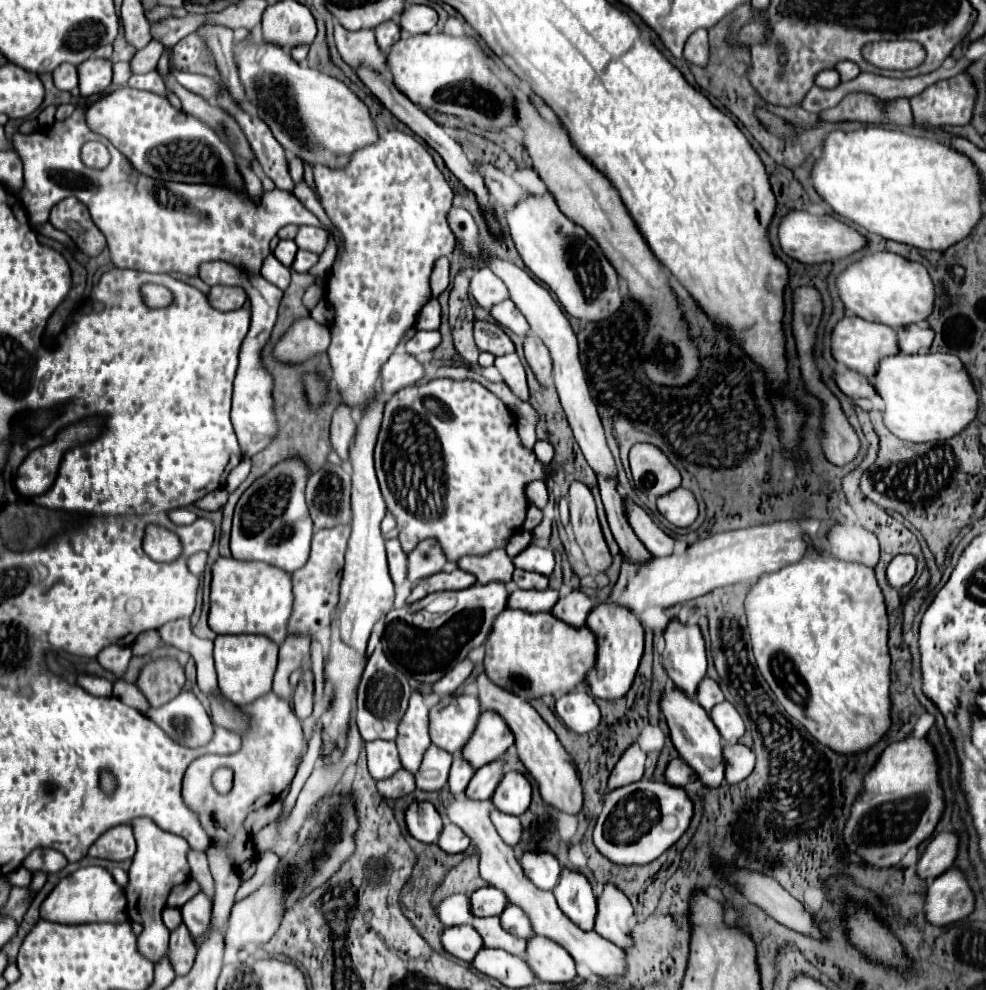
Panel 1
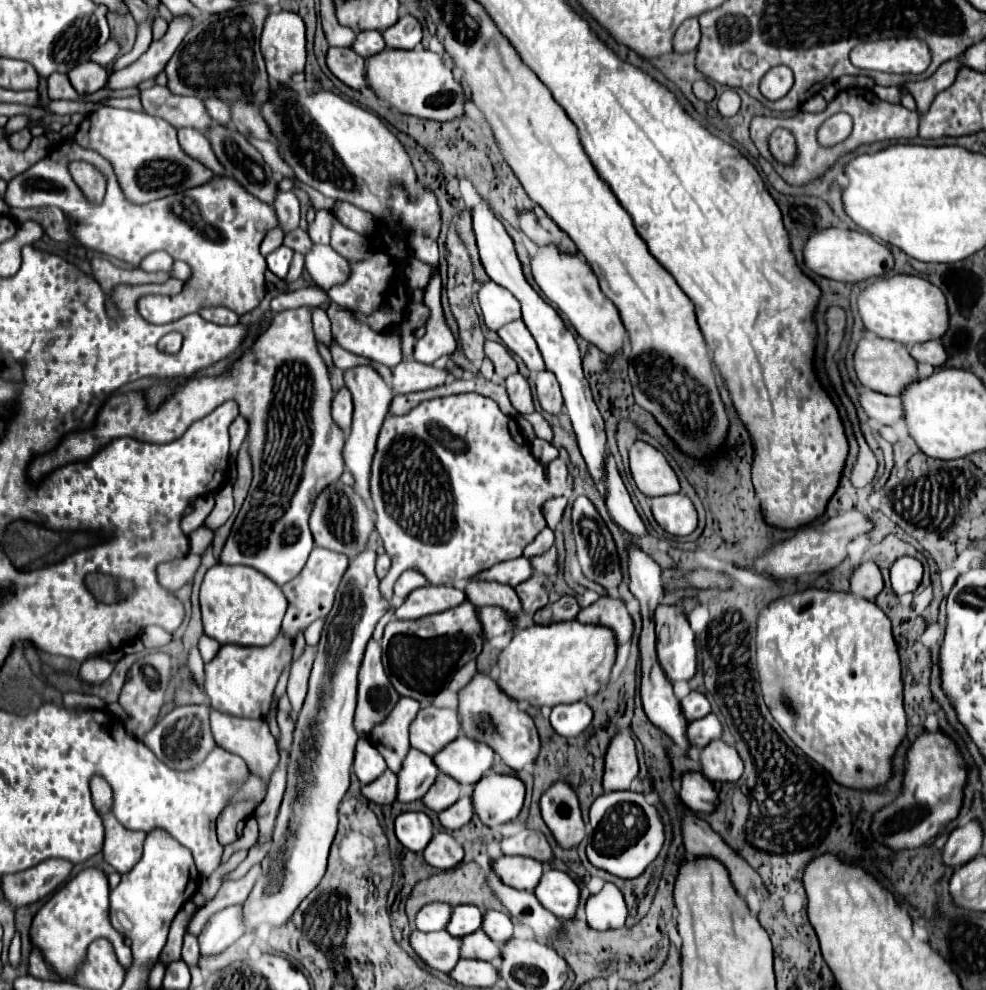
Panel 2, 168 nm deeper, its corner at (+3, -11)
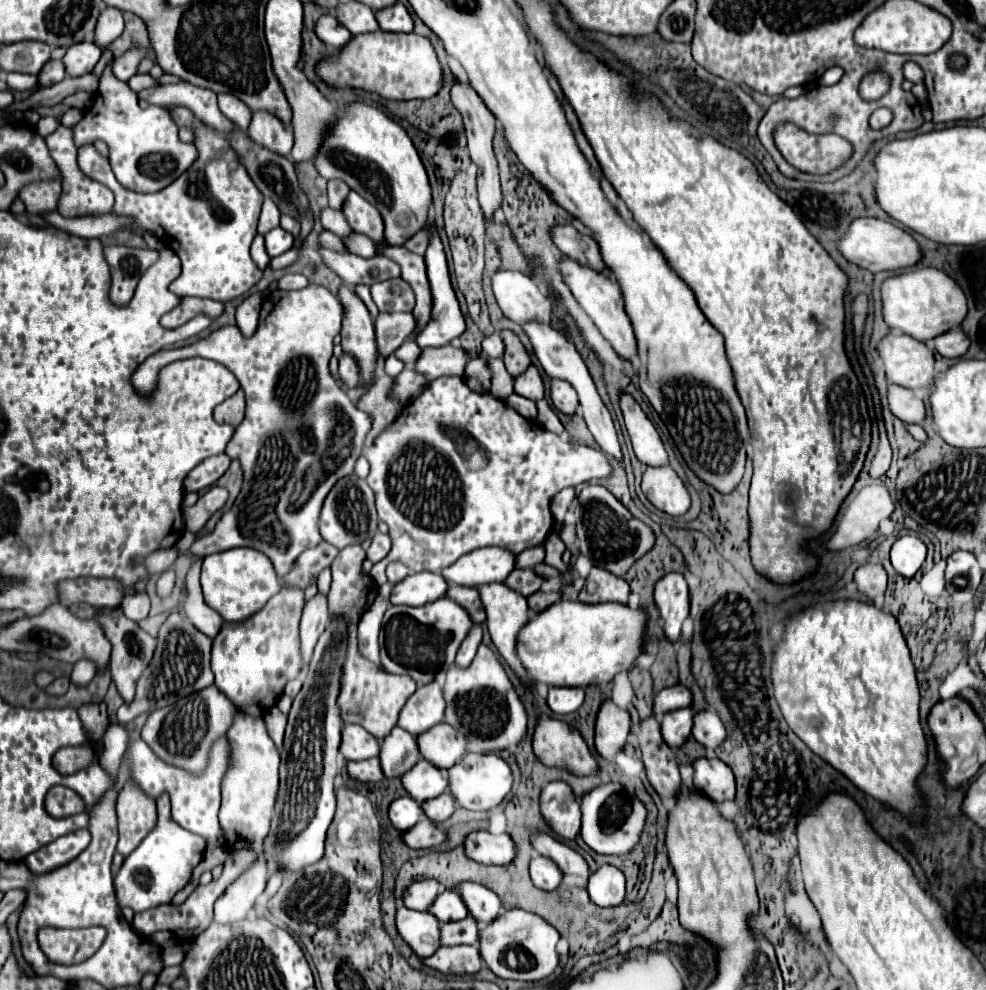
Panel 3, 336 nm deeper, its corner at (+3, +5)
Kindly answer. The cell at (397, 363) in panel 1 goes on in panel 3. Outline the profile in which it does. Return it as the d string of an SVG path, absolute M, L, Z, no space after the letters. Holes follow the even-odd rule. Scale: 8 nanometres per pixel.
M447 344L441 348L425 348L413 368L427 380L435 380L441 376L463 376L467 362L469 354L463 348Z

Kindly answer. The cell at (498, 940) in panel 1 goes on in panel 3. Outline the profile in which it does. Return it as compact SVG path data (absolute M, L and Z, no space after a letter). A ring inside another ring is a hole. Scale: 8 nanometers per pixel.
M469 916L459 922L447 922L441 924L441 946L457 946L457 944L469 944L479 948L479 926Z

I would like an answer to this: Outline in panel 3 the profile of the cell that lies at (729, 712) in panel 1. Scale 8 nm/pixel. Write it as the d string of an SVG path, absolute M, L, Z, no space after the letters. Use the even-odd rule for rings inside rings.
M691 708L673 710L667 712L661 720L661 736L665 736L665 744L669 744L669 748L675 750L689 738L691 726L693 726Z

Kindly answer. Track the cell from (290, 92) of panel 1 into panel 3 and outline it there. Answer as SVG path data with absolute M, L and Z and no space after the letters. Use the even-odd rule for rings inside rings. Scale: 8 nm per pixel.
M361 102L349 104L347 110L339 114L335 128L327 134L313 164L323 178L345 180L351 190L381 212L385 240L389 244L405 244L425 226L425 216L433 204L425 166L407 132L379 108Z

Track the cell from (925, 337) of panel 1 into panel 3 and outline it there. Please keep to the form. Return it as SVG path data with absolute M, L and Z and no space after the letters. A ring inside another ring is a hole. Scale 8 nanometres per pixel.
M953 328L933 340L935 350L945 358L961 358L969 350L969 338L961 328Z

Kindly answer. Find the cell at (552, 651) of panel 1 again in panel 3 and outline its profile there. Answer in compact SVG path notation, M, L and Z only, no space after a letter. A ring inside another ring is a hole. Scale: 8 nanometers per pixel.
M555 602L543 610L535 620L529 620L517 640L517 654L535 682L549 686L589 686L607 684L617 672L629 672L643 652L647 634L647 612L643 608L629 608L617 602L583 604L583 602Z

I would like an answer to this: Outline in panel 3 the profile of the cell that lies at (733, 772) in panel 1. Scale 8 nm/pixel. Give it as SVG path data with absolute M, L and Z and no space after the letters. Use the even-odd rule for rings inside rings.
M701 710L693 718L693 736L707 750L715 750L725 740L725 726L713 710Z

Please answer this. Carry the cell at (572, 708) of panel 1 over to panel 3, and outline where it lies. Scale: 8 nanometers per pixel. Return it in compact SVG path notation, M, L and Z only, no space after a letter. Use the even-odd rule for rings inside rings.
M553 686L553 688L549 688L547 704L555 714L571 714L583 704L583 696L585 696L583 688Z

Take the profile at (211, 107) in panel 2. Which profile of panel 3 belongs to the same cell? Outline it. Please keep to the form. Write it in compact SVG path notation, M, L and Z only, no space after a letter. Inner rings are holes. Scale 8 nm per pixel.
M219 94L219 108L221 108L221 112L223 112L237 128L247 130L253 112L251 112L237 96L231 96L231 94Z

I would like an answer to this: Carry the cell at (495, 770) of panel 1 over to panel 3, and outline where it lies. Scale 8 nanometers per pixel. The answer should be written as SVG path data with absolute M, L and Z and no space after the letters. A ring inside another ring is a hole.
M443 792L441 796L437 796L437 798L429 800L429 802L423 802L421 810L425 812L425 816L429 820L445 822L455 812L455 800L453 800L453 796L449 792Z

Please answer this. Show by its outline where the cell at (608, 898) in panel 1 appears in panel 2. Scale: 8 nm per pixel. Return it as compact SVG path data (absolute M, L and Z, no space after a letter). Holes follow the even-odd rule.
M605 884L601 892L593 894L585 906L587 924L593 930L617 930L625 926L627 906L623 894L615 884Z

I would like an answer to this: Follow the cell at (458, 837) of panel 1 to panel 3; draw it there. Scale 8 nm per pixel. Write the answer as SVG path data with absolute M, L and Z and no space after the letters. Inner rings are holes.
M421 818L419 824L415 824L413 828L409 828L409 832L403 832L401 834L405 844L409 848L433 848L433 846L439 846L447 834L443 828L437 828L431 820L427 818Z

